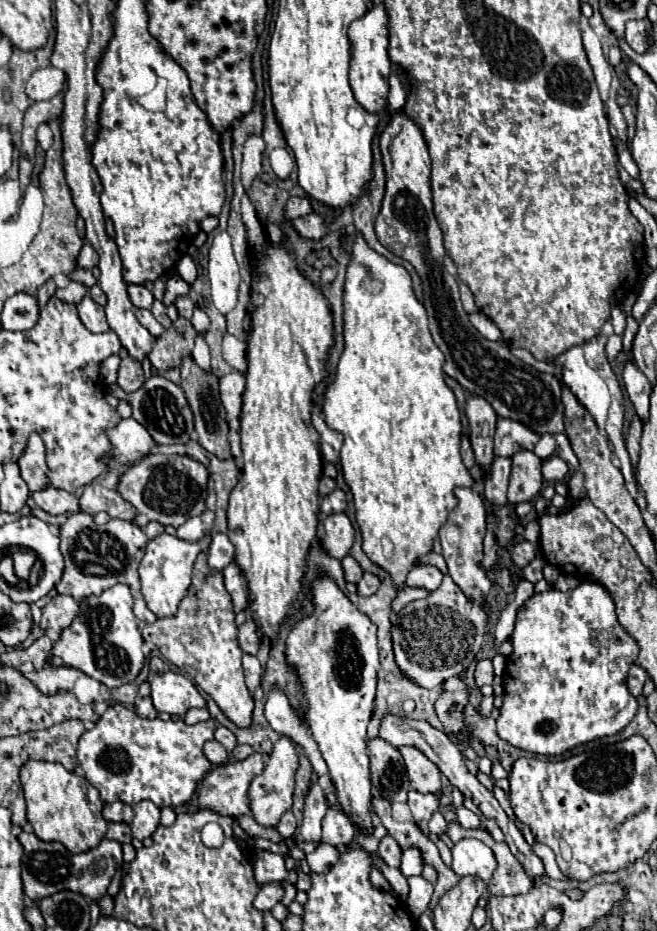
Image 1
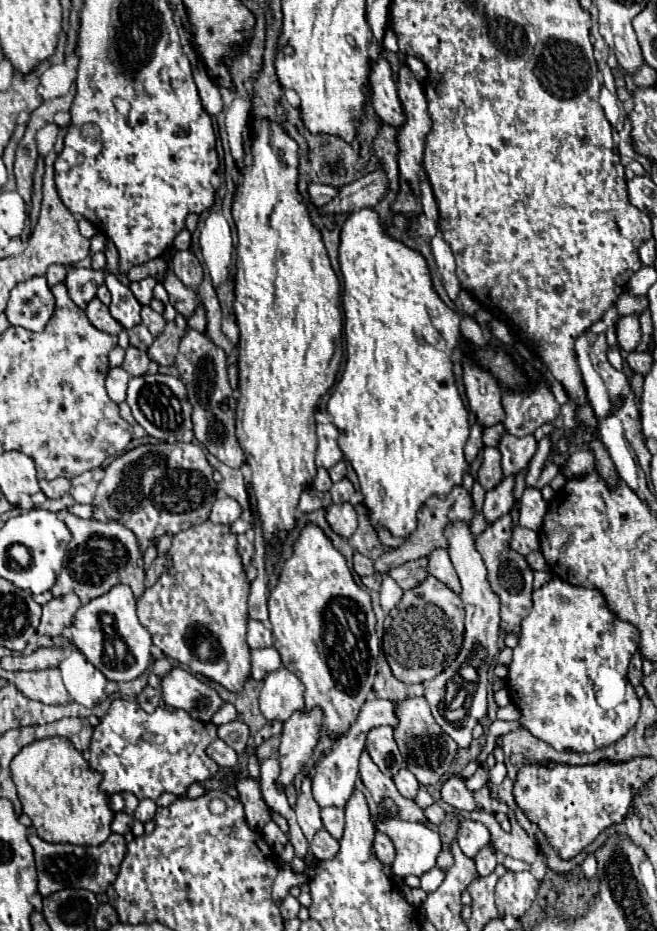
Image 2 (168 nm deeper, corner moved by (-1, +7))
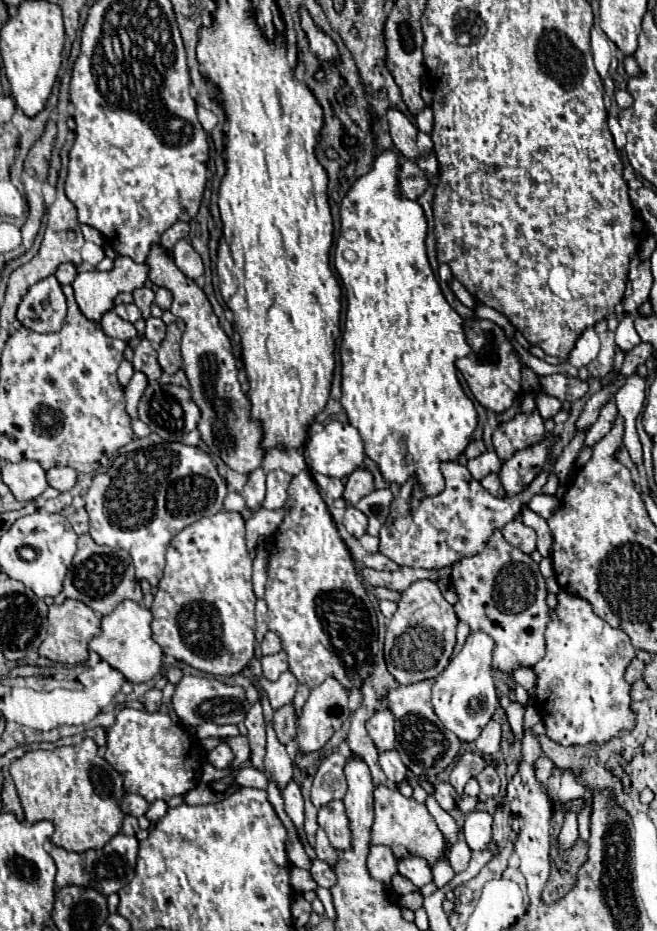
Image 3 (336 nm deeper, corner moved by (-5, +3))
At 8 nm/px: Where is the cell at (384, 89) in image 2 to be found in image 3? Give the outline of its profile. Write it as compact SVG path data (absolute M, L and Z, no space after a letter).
M390 107L388 113L388 125L390 125L390 135L394 139L396 149L400 149L402 155L406 155L408 159L418 157L418 147L416 147L416 125L412 125L412 121L406 117L406 113L402 113L396 107Z

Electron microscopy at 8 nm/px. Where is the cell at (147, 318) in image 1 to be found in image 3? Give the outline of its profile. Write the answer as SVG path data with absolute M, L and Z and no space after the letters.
M150 317L146 319L146 339L152 341L154 345L158 345L166 335L166 325L162 319L156 319L156 317Z

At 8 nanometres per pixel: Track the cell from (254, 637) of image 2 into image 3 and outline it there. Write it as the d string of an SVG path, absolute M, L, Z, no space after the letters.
M268 631L264 635L264 641L262 641L262 655L272 655L272 653L278 653L282 647L280 647L280 639L276 633Z

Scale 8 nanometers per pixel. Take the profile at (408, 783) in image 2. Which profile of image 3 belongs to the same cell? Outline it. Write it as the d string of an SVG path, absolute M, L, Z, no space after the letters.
M396 751L380 753L380 767L382 767L382 771L386 773L386 777L388 777L394 785L398 785L400 781L406 779L406 767L404 767L404 763L400 761L400 757L398 757Z

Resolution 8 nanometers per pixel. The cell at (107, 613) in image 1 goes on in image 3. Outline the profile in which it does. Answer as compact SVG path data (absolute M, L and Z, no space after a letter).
M120 601L112 613L100 617L100 633L88 641L90 651L98 653L102 661L120 671L130 683L144 683L152 679L162 667L162 647L152 639L150 631L152 613L136 601Z

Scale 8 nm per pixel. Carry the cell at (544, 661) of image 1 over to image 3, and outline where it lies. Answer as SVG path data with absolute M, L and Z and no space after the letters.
M564 589L556 599L558 605L550 609L546 627L546 655L532 667L536 673L534 707L552 741L560 745L604 745L634 729L632 685L626 683L624 673L636 657L636 649L630 637L602 621L586 599Z

